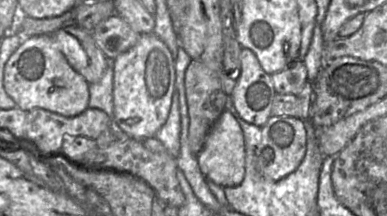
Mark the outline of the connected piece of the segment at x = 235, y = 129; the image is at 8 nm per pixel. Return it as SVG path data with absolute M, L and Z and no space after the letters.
M225 109L207 134L201 152L197 155L201 172L207 179L222 187L239 185L245 176L245 138L236 117Z

